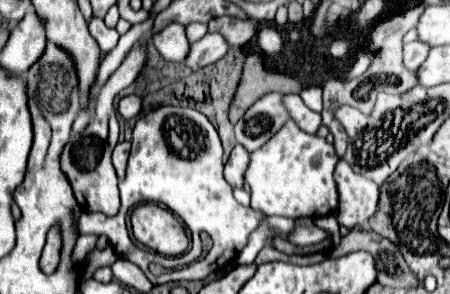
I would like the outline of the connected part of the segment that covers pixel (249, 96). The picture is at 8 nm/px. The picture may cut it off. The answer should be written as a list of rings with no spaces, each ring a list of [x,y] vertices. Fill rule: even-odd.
[[[252,53],[246,59],[244,75],[242,75],[240,87],[236,91],[234,103],[230,107],[230,121],[236,123],[244,115],[244,111],[250,109],[252,103],[258,101],[258,97],[262,97],[266,93],[278,91],[278,93],[288,95],[288,93],[300,93],[302,89],[304,87],[302,87],[302,83],[298,79],[294,79],[290,75],[284,75],[284,73],[268,71],[264,67],[262,55]]]

